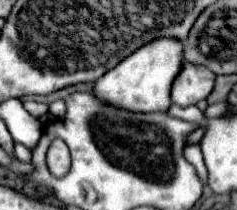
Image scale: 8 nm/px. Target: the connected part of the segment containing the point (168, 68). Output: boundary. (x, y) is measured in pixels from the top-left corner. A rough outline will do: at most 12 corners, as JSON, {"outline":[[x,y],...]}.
{"outline":[[154,40],[94,82],[126,112],[166,112],[180,40]]}

